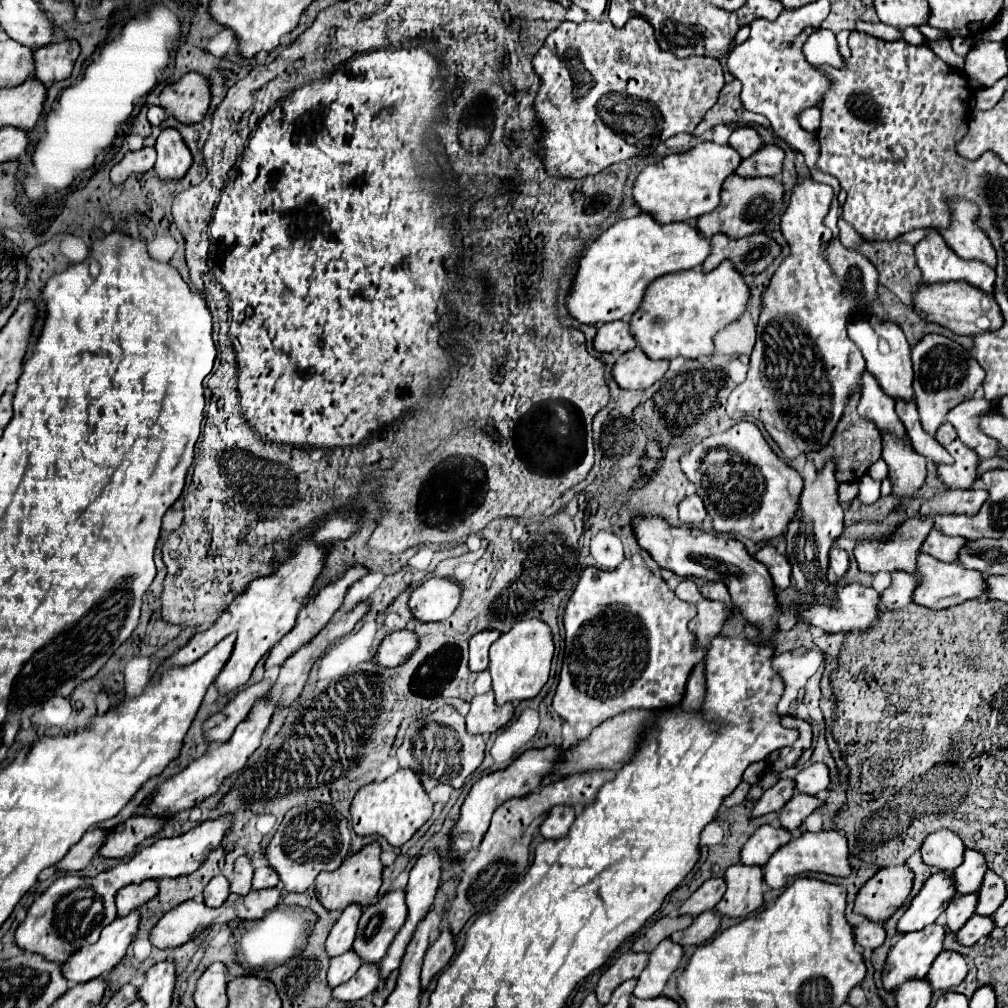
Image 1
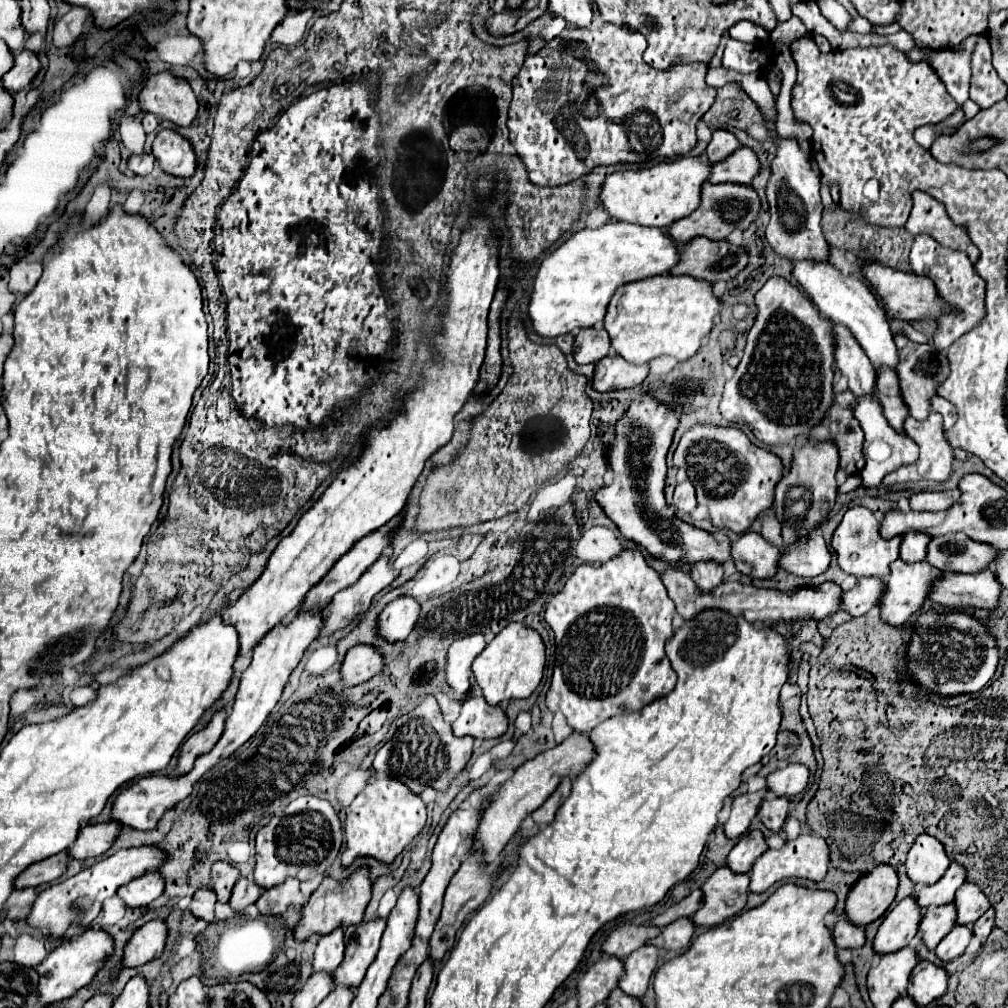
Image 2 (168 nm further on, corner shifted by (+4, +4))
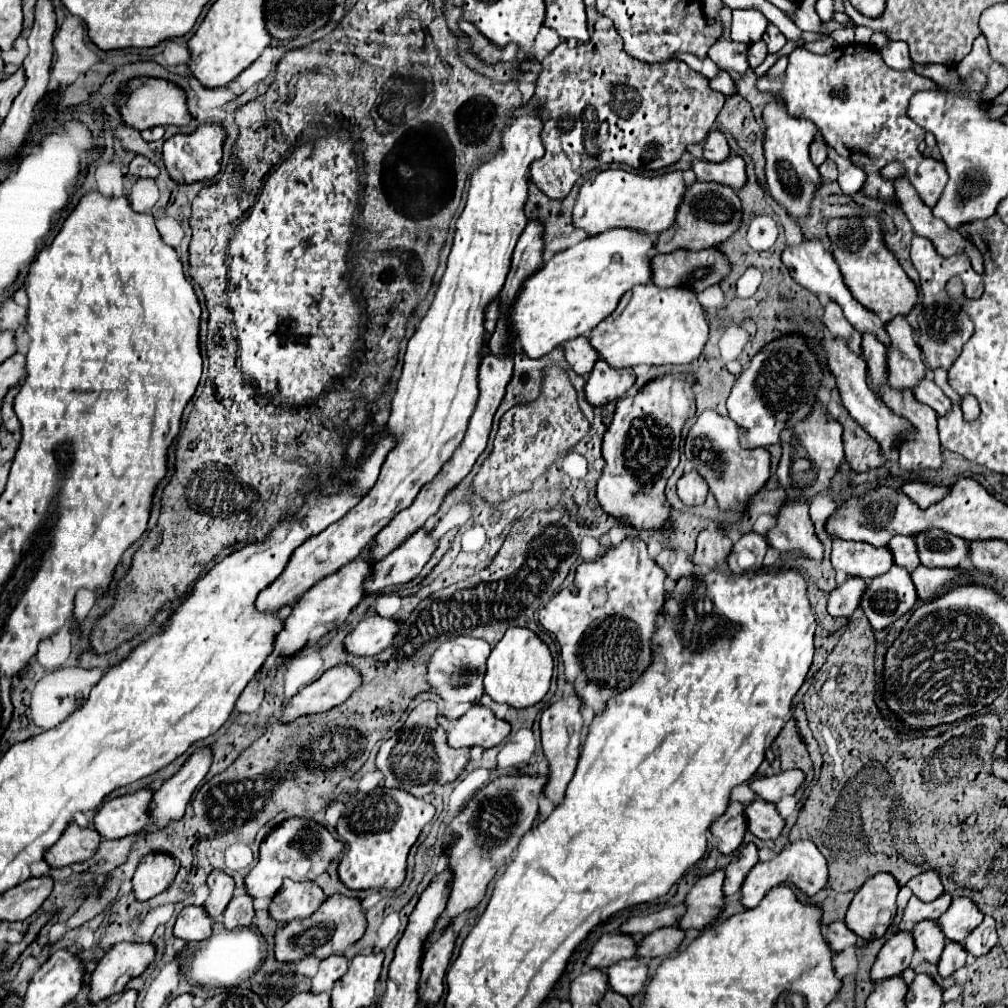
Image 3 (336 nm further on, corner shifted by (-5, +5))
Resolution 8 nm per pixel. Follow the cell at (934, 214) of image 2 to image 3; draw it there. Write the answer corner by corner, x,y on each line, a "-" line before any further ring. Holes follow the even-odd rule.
907,179
895,181
895,195
897,195
897,201
899,201
901,209
905,211
907,219
911,221
915,233
931,239
939,255
943,255
943,257
967,255
971,259
973,269
977,273
983,271
981,251
967,237
963,237
957,229
951,229
951,227
947,227
947,223
943,223
943,219
937,219
931,213
931,207
927,207
921,201
915,187

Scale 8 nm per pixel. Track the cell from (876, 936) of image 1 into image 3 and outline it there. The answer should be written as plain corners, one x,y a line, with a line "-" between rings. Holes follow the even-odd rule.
837,921
829,925
829,933
827,933
827,943
833,951
843,951
847,947
853,947
857,941
855,933
845,925
845,921

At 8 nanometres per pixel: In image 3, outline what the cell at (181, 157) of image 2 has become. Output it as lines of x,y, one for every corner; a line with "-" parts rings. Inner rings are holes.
201,125
191,135
173,135
163,145
163,163
177,183
195,183
203,179
211,179
217,175
221,167
221,147
223,147
225,131
221,125

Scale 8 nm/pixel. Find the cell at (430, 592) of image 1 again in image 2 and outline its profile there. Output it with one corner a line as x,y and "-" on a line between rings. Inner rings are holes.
396,598
376,618
376,632
386,642
406,640
418,620
420,606
414,598

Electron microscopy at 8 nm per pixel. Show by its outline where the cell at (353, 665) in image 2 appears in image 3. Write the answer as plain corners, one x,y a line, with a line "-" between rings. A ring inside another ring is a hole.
349,663
337,665
325,671
317,681
303,687
293,699
285,703
283,713
279,715
281,721
293,721
301,715
327,711
345,699
351,697
353,691
361,687
361,675

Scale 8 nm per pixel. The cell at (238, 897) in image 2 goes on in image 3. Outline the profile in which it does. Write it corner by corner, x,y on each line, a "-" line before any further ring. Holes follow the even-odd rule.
235,895
227,909
225,909
225,921
223,925
227,929
235,929
235,927
247,927
251,925
253,921
253,915
255,915
255,909
253,909
253,899
251,895

